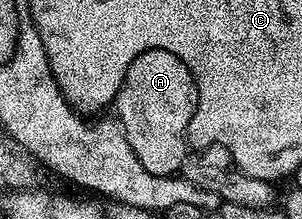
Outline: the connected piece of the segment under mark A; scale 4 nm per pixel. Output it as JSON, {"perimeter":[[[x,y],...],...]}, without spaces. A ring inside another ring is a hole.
{"perimeter":[[[167,50],[145,51],[138,58],[132,60],[128,67],[124,82],[121,83],[113,103],[113,110],[117,112],[117,122],[127,138],[128,145],[134,150],[136,157],[143,164],[143,168],[152,176],[163,177],[176,175],[189,152],[189,128],[191,118],[197,112],[199,98],[197,80],[186,63],[175,54]]]}

